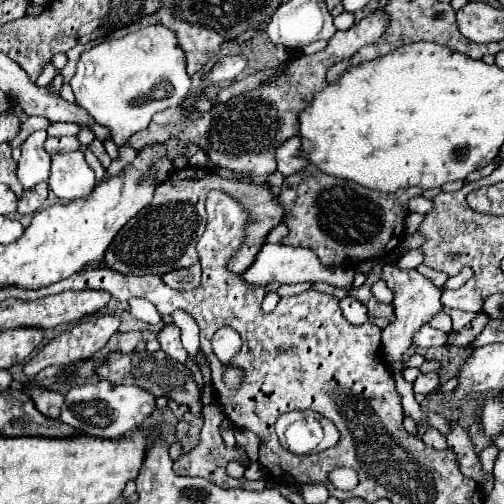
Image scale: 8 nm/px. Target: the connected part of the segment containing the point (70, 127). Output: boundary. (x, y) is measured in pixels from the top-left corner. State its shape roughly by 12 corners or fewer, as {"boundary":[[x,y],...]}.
{"boundary":[[53,123],[47,133],[51,137],[77,135],[77,123]]}

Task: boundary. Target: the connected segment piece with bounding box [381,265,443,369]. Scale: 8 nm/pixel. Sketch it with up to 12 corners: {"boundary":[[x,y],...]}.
{"boundary":[[383,267],[395,323],[383,329],[389,363],[443,311],[441,289],[415,269]]}

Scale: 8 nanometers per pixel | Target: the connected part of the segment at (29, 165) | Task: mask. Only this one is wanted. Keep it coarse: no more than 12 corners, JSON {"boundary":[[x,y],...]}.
{"boundary":[[45,131],[21,143],[17,177],[25,189],[49,179]]}

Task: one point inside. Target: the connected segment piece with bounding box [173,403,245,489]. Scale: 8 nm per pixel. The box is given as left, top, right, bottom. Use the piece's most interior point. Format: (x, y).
(209, 460)

